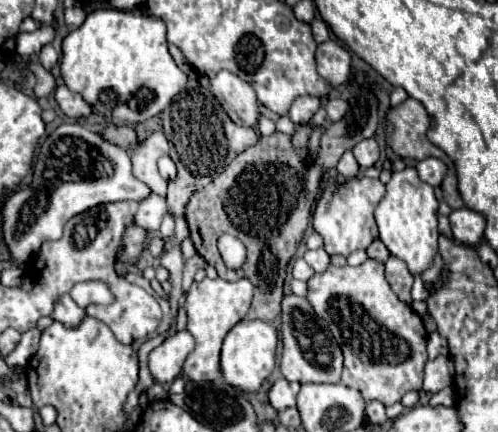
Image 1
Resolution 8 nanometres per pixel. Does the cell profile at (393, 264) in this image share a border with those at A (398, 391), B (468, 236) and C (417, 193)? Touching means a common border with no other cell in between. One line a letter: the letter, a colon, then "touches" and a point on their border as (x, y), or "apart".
A: touches (392, 289)
B: apart
C: touches (404, 264)

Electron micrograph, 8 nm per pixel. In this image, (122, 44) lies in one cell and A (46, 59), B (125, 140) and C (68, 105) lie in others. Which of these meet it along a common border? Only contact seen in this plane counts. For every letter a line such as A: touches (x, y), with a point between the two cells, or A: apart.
A: touches (59, 55)
B: touches (122, 123)
C: touches (80, 96)

